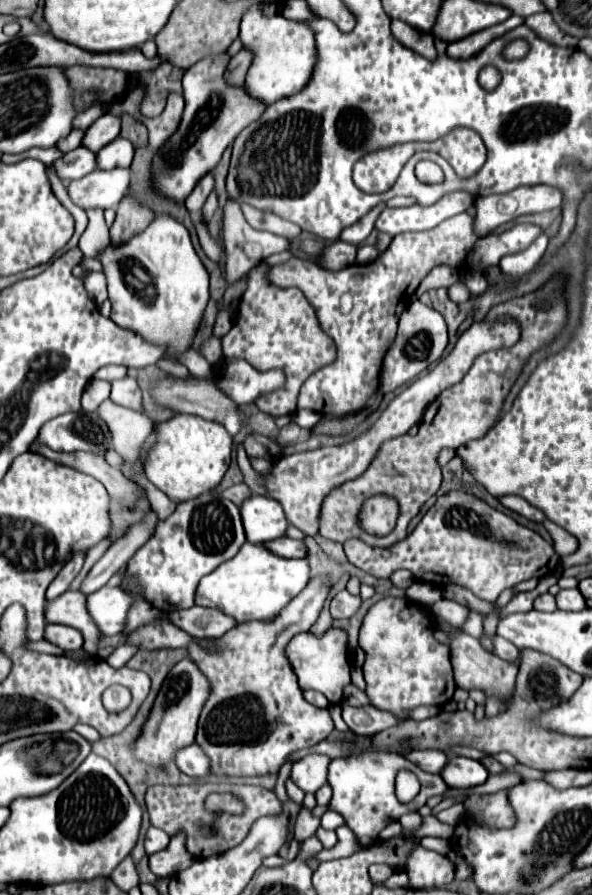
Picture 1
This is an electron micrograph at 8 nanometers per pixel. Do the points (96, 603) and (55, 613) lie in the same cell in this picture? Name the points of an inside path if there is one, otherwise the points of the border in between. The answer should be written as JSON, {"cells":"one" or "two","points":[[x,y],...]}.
{"cells":"two","points":[[88,596],[86,608],[89,610],[89,615],[101,630],[101,633],[104,633],[105,639]]}

